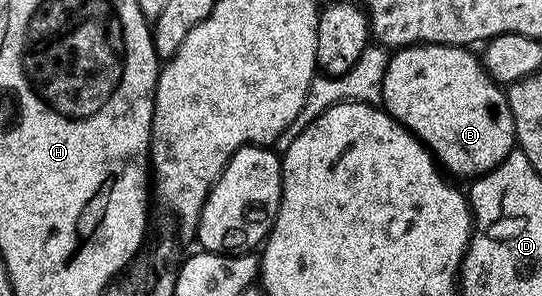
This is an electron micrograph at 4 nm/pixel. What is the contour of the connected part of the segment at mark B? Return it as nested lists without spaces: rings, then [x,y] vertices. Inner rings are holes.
[[[446,44],[399,48],[389,57],[383,80],[381,107],[403,124],[451,177],[480,177],[516,148],[506,92],[483,70],[481,59],[470,52],[469,47]]]

